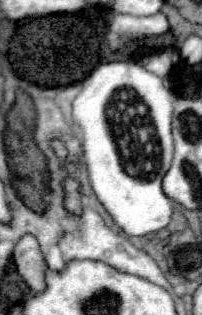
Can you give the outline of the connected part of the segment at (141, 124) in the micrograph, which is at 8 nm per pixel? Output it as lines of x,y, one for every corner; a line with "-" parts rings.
129,60
99,64
89,74
83,92
73,100
73,120
83,130
83,158
91,188
97,200
105,206
115,224
127,236
145,236
151,232
159,232
171,220
173,202
161,190
161,180
169,170
173,158
171,116
173,104
169,90
163,84
163,78
147,72
143,66

